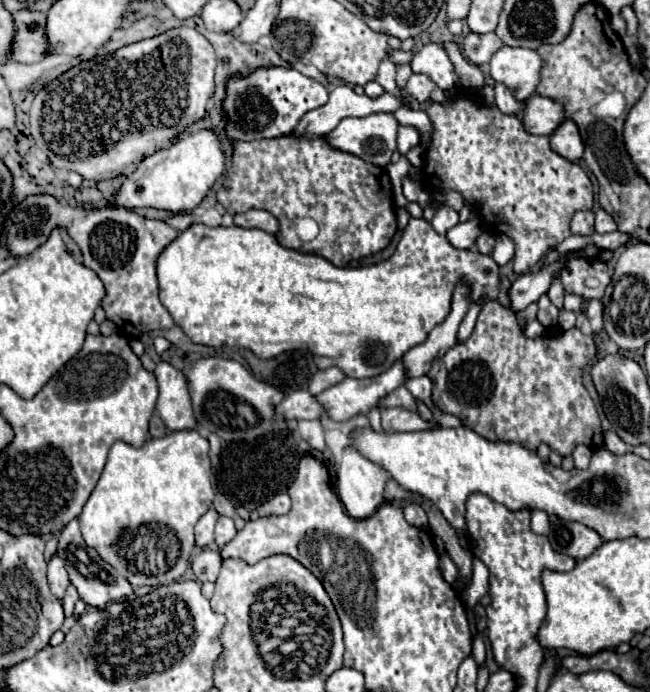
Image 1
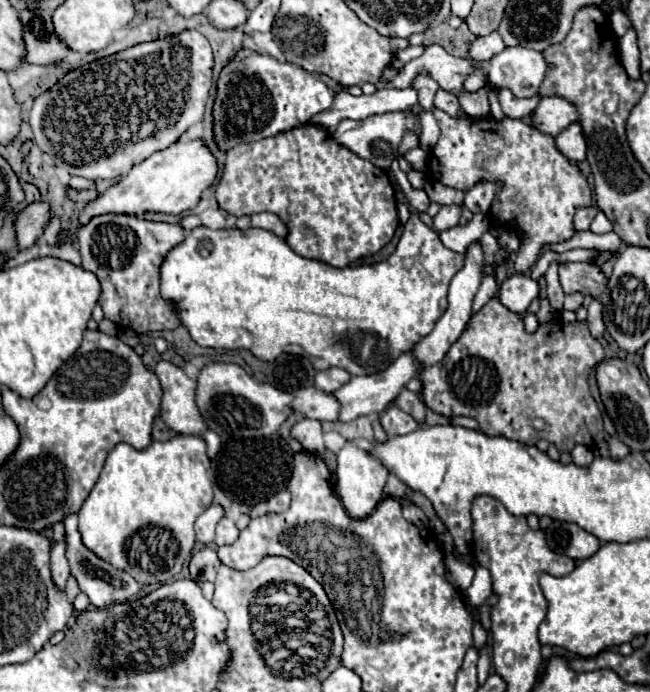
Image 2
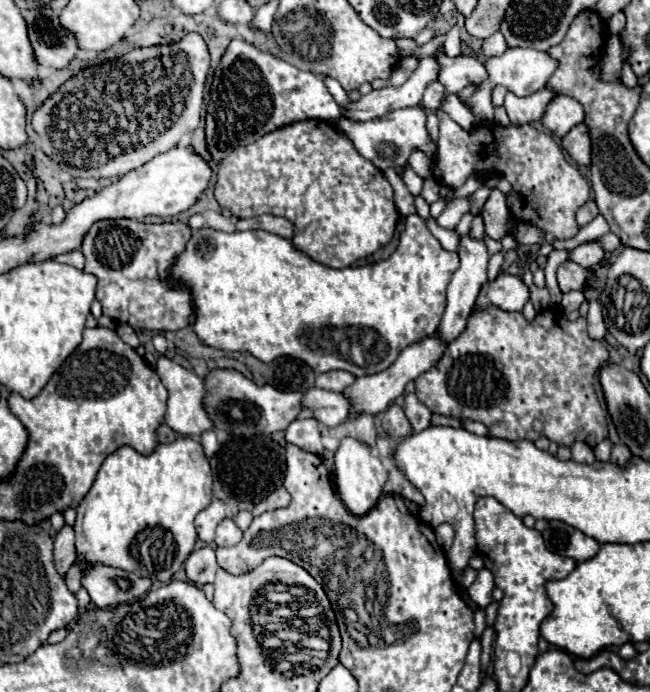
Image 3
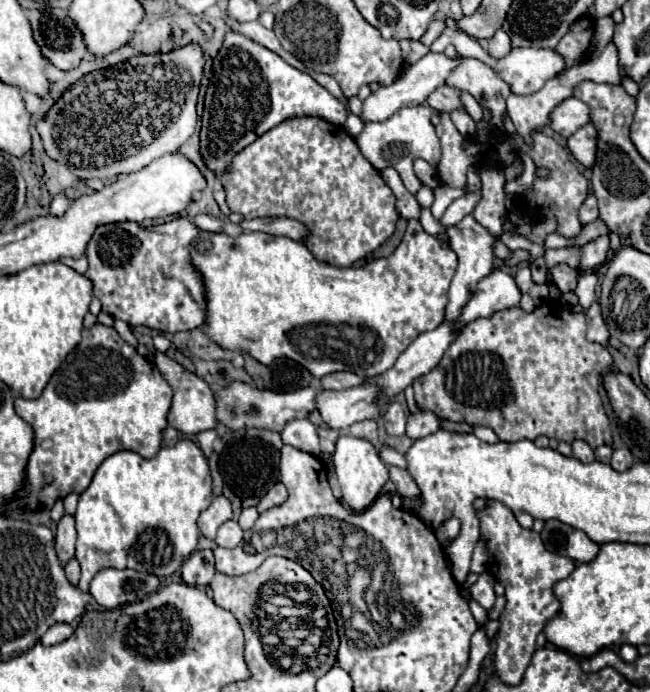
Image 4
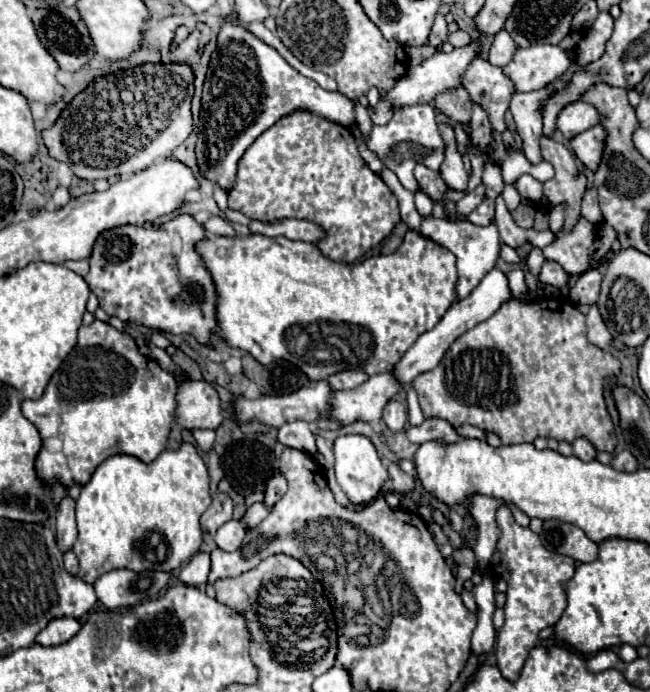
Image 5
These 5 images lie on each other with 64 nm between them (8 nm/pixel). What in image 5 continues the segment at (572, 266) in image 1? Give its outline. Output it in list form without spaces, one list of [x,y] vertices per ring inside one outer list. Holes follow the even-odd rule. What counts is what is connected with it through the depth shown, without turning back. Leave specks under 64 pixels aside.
[[[544,262],[542,272],[540,272],[540,282],[542,284],[552,284],[552,286],[562,288],[562,286],[568,284],[568,280],[570,280],[570,276],[568,276],[568,272],[564,272],[564,268],[560,264]]]

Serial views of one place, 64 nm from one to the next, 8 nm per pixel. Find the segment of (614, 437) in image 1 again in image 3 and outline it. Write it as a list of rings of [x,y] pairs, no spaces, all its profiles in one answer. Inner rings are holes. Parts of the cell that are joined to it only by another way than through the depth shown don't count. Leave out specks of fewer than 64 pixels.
[[[614,444],[612,446],[612,462],[614,464],[618,464],[618,466],[624,466],[628,460],[630,460],[630,450],[628,450],[628,446],[624,446],[624,444]]]

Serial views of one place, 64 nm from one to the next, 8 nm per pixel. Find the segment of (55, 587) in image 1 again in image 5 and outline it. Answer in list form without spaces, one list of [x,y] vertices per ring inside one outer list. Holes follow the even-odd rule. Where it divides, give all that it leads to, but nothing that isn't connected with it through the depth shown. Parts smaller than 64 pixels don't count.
[[[64,498],[58,514],[56,514],[56,540],[58,540],[58,548],[60,552],[68,552],[72,550],[74,542],[76,542],[76,520],[74,520],[74,500],[72,498]]]

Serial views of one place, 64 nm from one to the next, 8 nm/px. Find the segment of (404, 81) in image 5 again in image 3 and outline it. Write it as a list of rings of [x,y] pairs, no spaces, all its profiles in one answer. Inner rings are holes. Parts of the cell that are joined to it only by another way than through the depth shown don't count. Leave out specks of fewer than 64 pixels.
[[[430,56],[420,60],[420,66],[416,72],[408,78],[406,84],[396,86],[396,88],[382,88],[382,90],[372,90],[366,96],[360,96],[360,100],[348,100],[346,108],[340,108],[344,112],[344,118],[350,120],[374,120],[380,116],[386,116],[392,110],[398,108],[408,108],[408,106],[420,106],[422,102],[422,92],[424,88],[438,80],[438,62]]]

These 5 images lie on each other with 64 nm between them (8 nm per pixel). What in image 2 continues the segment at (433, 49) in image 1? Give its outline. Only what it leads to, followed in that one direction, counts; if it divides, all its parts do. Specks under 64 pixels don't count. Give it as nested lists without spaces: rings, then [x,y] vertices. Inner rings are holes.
[[[430,44],[426,46],[420,58],[408,62],[392,82],[378,82],[378,88],[408,88],[410,80],[418,74],[432,76],[438,86],[446,92],[460,94],[464,78],[474,70],[474,64],[464,58],[456,58],[448,54],[442,46]]]

